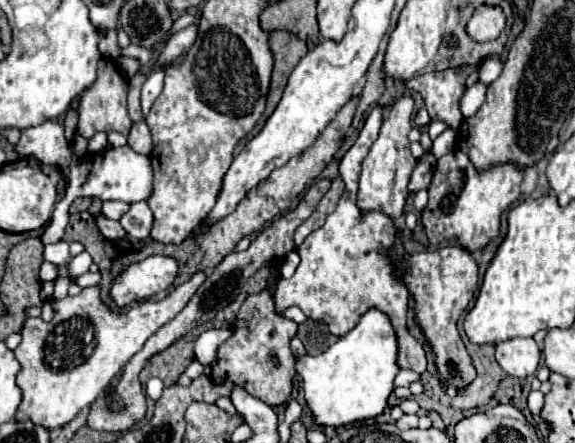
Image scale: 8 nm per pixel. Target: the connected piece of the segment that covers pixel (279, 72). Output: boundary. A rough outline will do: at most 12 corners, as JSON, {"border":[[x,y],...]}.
{"border":[[288,30],[270,32],[274,72],[266,112],[274,112],[286,80],[308,52],[304,40]]}

